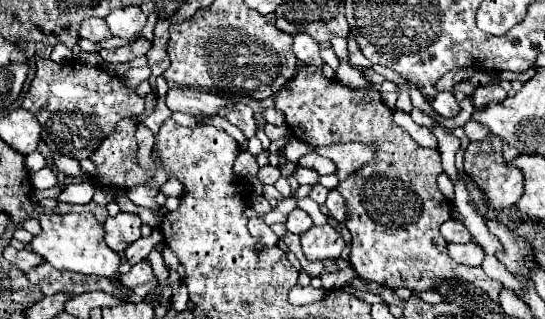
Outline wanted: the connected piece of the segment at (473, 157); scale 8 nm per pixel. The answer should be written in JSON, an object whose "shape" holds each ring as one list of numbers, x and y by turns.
{"shape":[[491,133,483,141,469,143,469,147,465,149,465,175,483,191,483,195,487,199,485,205,491,209,513,207,519,201,521,189,523,189,521,173,517,173,513,167,509,167,505,163,501,147,503,147,503,139]]}

